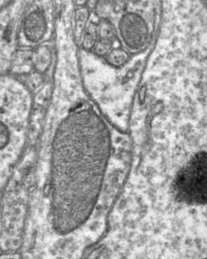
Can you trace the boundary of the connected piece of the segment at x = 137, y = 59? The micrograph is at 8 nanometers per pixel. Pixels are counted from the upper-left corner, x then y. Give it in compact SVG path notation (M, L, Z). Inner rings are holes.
M153 30L147 47L137 54L130 55L128 61L120 67L110 65L104 57L96 55L92 50L78 48L78 60L85 91L97 104L105 118L122 133L129 133L134 95L156 41L157 30Z

